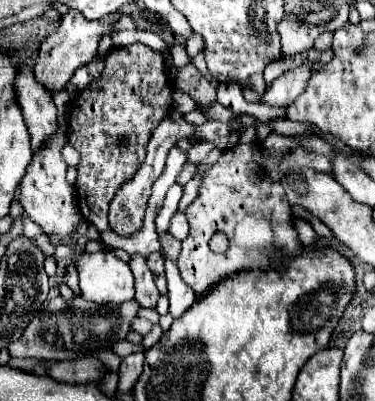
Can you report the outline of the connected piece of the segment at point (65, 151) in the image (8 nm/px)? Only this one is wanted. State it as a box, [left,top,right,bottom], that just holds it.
[62,142,80,168]

